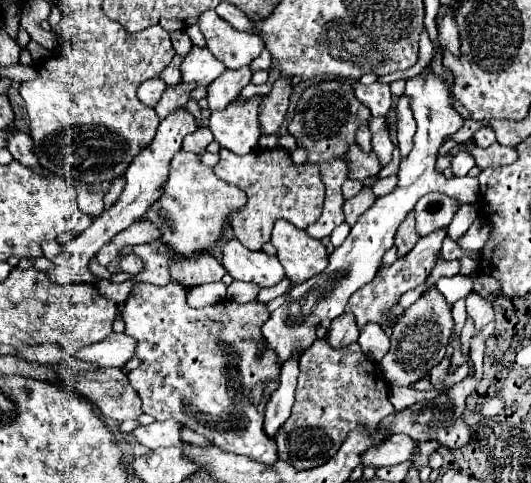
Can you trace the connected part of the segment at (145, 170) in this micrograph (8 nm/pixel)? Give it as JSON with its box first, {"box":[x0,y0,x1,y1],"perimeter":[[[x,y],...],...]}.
{"box":[48,108,198,284],"perimeter":[[[184,108],[174,110],[170,116],[166,116],[154,136],[154,142],[150,146],[146,146],[138,158],[134,158],[134,162],[130,164],[130,168],[126,170],[126,188],[120,194],[120,198],[116,200],[116,204],[110,210],[104,210],[88,230],[84,230],[82,234],[78,234],[72,242],[66,243],[64,252],[60,256],[56,256],[54,268],[48,272],[48,276],[52,278],[52,282],[56,284],[70,284],[70,282],[86,282],[86,284],[94,284],[94,274],[89,270],[89,260],[92,254],[96,254],[106,242],[110,242],[110,238],[114,234],[118,234],[120,230],[124,230],[126,226],[134,224],[134,220],[138,220],[160,196],[162,196],[162,186],[168,178],[168,166],[172,156],[182,148],[182,138],[190,132],[196,132],[198,124],[194,120],[194,116],[190,112],[186,112]]]}

